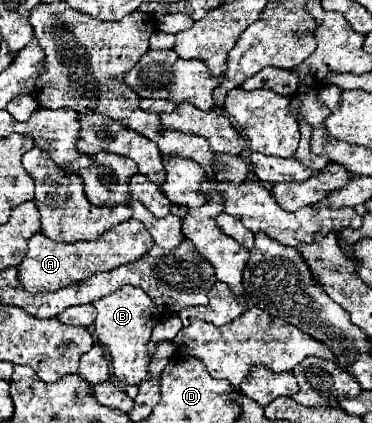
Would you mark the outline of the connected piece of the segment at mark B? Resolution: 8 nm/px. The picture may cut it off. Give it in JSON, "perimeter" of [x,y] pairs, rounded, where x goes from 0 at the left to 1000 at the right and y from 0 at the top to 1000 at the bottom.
{"perimeter":[[[331,676],[304,695],[255,709],[250,723],[266,738],[250,761],[255,794],[282,818],[282,827],[293,827],[304,884],[336,908],[374,908],[395,898],[401,894],[395,865],[406,851],[395,832],[395,809],[406,799],[406,780],[427,761],[422,728],[406,714],[406,704],[363,676]]]}

